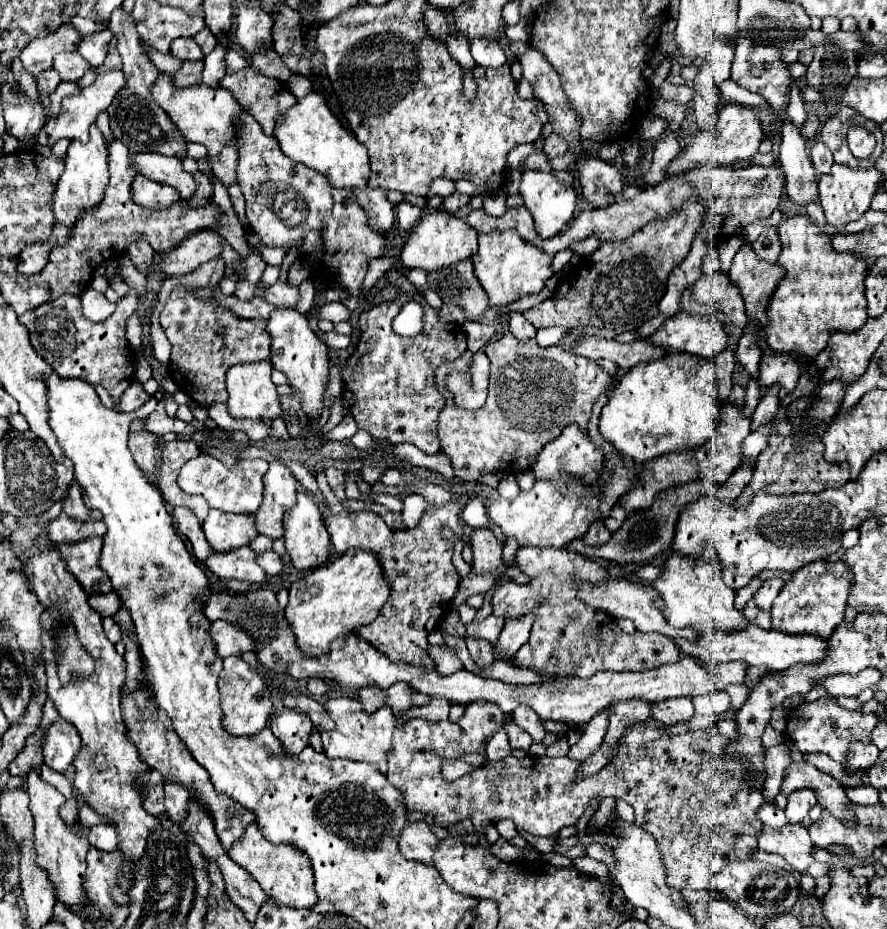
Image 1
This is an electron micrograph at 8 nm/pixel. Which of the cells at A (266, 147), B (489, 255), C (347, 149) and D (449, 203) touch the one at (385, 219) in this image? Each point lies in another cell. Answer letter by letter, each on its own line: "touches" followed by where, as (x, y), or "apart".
A: touches (366, 213)
B: apart
C: touches (359, 186)
D: apart

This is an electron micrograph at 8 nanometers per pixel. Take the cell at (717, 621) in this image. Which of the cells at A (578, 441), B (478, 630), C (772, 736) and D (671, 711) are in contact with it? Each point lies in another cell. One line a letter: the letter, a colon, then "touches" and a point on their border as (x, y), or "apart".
A: apart
B: apart
C: apart
D: apart

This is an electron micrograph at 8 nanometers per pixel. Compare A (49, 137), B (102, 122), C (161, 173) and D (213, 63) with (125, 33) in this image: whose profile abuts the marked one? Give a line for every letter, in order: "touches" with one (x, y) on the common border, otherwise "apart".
A: touches (119, 89)
B: touches (110, 124)
C: touches (158, 153)
D: apart

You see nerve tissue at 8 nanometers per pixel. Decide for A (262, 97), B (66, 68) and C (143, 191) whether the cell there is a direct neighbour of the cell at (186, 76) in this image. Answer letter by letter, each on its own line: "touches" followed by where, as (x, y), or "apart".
A: apart
B: apart
C: apart

